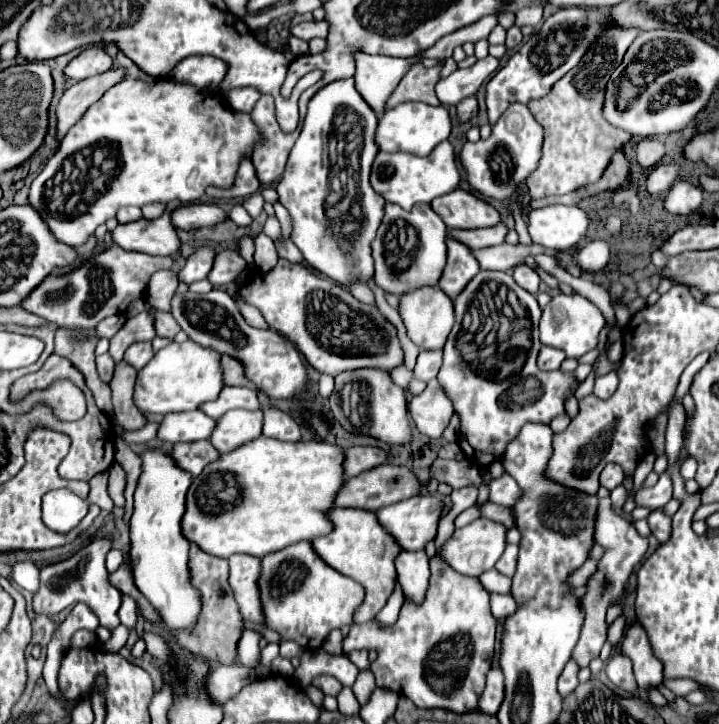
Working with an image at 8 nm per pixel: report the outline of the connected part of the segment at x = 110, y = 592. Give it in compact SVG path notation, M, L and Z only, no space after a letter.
M95 539L69 559L63 559L59 563L43 565L39 575L39 589L33 593L33 607L35 613L41 615L57 615L69 605L85 603L93 609L93 613L99 617L101 627L115 629L119 625L119 607L121 607L121 591L117 591L107 581L107 569L105 569L105 557L111 551L111 539Z

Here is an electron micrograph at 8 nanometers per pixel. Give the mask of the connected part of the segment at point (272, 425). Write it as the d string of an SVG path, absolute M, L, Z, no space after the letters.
M259 393L259 403L265 413L265 423L263 423L265 437L279 439L279 441L299 441L301 439L301 431L295 419L287 415L285 411L281 411L279 407L275 407L271 397L267 397L265 393Z

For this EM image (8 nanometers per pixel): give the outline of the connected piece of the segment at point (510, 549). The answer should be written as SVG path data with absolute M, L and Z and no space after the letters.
M507 544L505 551L495 568L502 574L512 577L515 574L518 560L519 547L515 544Z

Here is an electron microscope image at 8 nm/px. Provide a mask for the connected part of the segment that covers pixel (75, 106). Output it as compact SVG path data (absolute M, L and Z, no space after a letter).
M115 67L109 69L103 75L95 75L89 79L83 79L75 85L71 85L63 97L63 101L57 107L57 117L59 117L59 139L83 117L83 113L103 97L105 89L111 89L119 81L123 81L127 75L125 67Z

